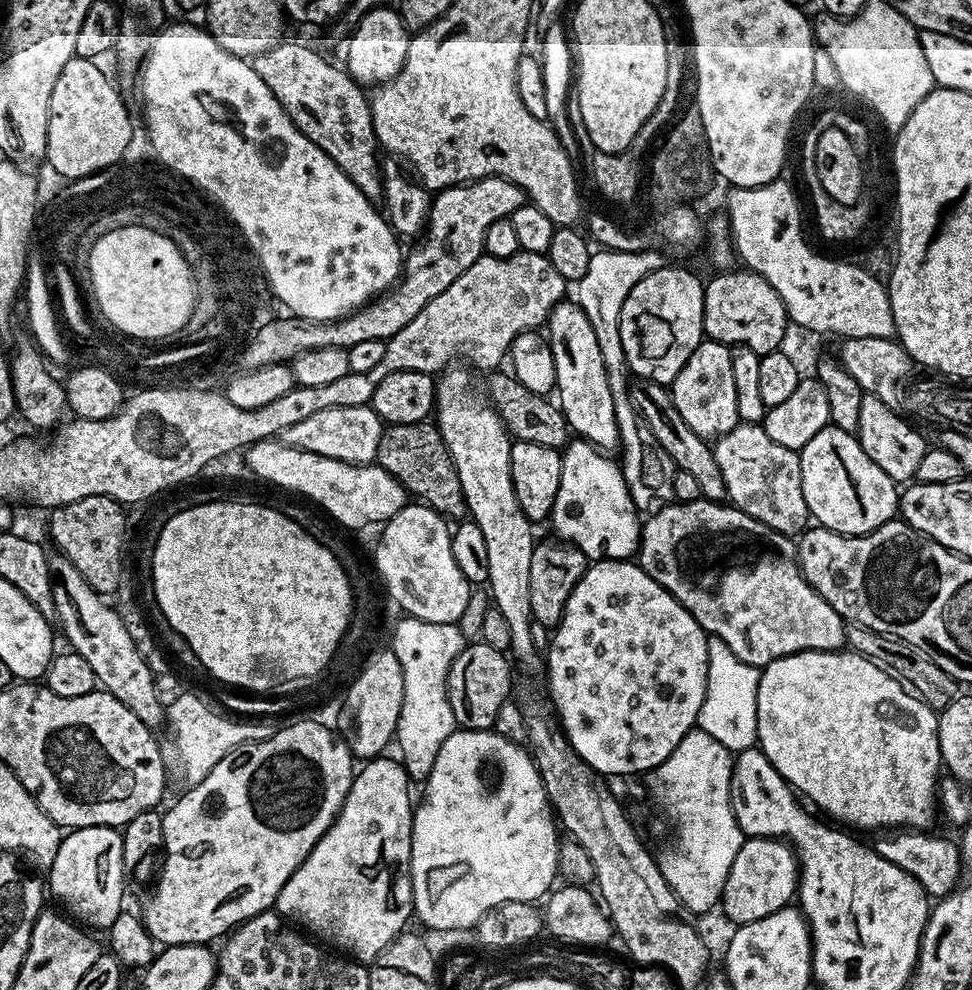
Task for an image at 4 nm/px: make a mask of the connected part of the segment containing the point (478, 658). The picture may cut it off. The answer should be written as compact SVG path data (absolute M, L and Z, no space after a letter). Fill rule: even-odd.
M483 642L475 643L469 643L454 658L448 674L448 696L457 725L468 730L488 730L495 725L498 712L502 710L504 704L509 703L513 695L513 665L509 657L505 653L494 650L494 646Z

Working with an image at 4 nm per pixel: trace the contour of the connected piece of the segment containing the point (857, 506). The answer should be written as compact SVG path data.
M826 427L818 430L804 448L799 449L800 469L802 470L802 494L806 494L806 506L811 519L819 527L829 528L832 532L841 532L843 536L864 536L880 528L888 520L897 519L898 509L892 504L892 492L898 487L897 481L886 474L862 450L860 441L846 430Z

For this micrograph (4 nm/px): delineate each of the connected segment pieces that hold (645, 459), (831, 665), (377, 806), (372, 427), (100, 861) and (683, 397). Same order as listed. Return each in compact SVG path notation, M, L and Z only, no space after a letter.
M607 250L593 251L590 258L590 267L586 274L582 274L580 280L575 281L576 296L575 303L585 312L586 318L590 320L590 326L594 328L599 349L602 352L602 361L605 363L606 378L609 379L610 393L614 400L614 418L617 419L620 431L620 444L632 455L632 469L627 469L628 483L631 485L632 501L645 513L651 514L657 508L671 504L676 500L672 489L671 467L664 468L666 460L661 455L659 444L653 438L651 432L644 427L644 418L632 401L632 390L630 387L630 373L626 354L620 337L620 311L634 286L646 278L655 268L661 267L662 260L656 252L644 252L644 250L630 252L615 252Z
M841 650L838 652L795 652L789 656L783 656L777 660L772 660L768 664L763 665L760 681L758 682L758 730L756 731L756 739L760 751L766 754L768 761L774 766L774 770L778 770L778 774L787 782L805 801L813 800L818 807L824 812L829 812L838 820L842 820L846 824L854 824L858 828L880 828L876 830L888 830L893 826L903 826L908 830L928 830L933 826L932 819L938 816L937 800L938 800L938 781L942 776L942 761L940 759L940 743L938 742L938 726L940 725L937 713L932 711L930 706L926 706L917 696L911 696L905 688L890 674L886 674L878 666L874 666L874 662L870 662L866 658L862 658L857 652L851 650Z
M396 758L384 759L367 761L364 769L353 775L346 802L341 806L336 821L328 827L326 834L322 834L302 866L290 874L274 905L281 916L293 921L301 920L296 922L309 933L325 936L333 949L357 962L375 960L395 936L405 931L404 923L414 916L414 799L408 793L410 779L403 763Z
M342 406L318 410L318 414L310 414L310 418L297 422L295 426L286 426L286 430L280 432L279 439L291 448L310 450L326 458L338 458L347 464L371 464L378 454L378 444L384 430L380 415L370 406Z
M84 827L69 831L59 844L54 862L48 866L48 890L65 905L67 913L79 923L97 930L108 930L124 904L123 833L117 828Z
M705 338L700 341L694 354L686 358L686 366L678 370L670 385L672 401L678 414L682 414L682 422L686 422L686 426L690 426L694 434L709 442L715 442L720 437L730 434L730 430L734 430L737 424L741 423L731 357L732 348L729 345Z

